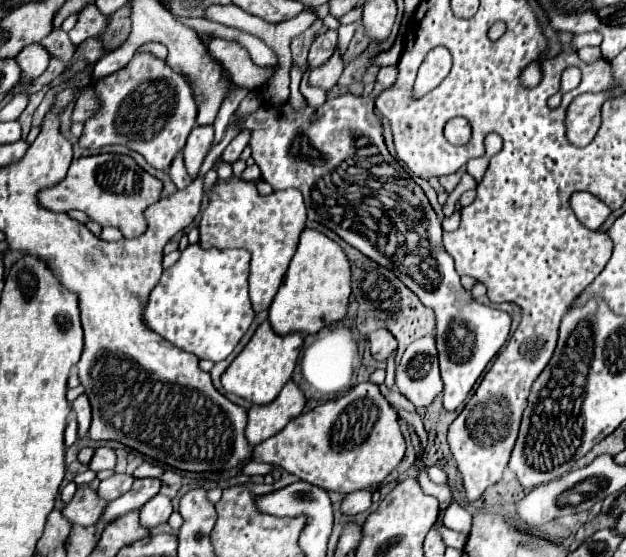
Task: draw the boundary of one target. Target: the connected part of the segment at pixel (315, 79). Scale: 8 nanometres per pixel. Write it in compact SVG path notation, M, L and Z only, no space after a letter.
M338 47L334 51L334 55L320 67L312 69L310 73L310 85L314 87L322 87L324 91L328 91L332 85L336 85L340 73L342 73L342 59L340 59L340 53L338 53Z

